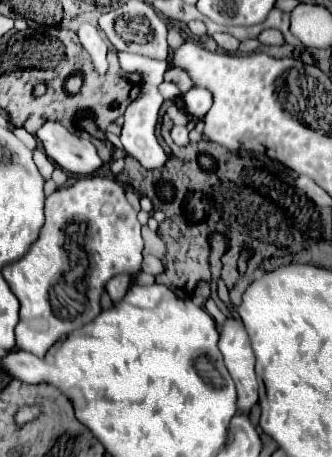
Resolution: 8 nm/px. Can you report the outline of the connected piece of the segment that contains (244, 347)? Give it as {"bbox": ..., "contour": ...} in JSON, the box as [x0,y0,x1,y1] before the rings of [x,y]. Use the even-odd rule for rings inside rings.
{"bbox":[219,316,257,414],"contour":[[[237,316],[225,318],[219,332],[219,350],[225,358],[225,366],[237,384],[237,408],[249,414],[257,402],[257,378],[255,378],[255,354],[251,350],[249,334]]]}

